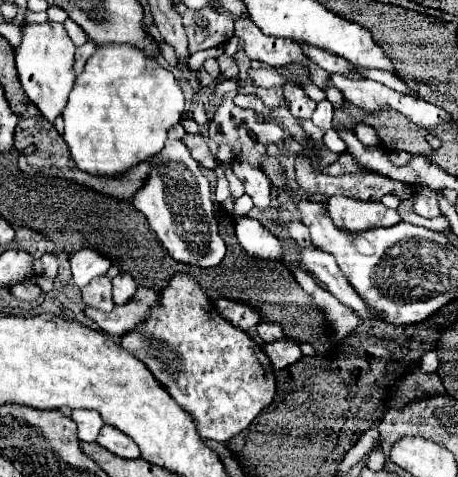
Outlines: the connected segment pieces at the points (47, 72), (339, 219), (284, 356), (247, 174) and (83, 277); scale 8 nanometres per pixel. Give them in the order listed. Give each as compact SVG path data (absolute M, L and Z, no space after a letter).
M45 22L45 24L25 24L23 40L15 48L15 66L19 72L21 86L29 100L41 110L41 114L53 124L61 116L67 96L75 84L75 46L69 42L69 36L63 24Z
M333 196L327 200L327 210L333 224L351 234L359 234L371 228L387 228L401 222L397 210L385 208L381 202L357 202L345 196Z
M291 340L275 342L275 344L265 344L263 350L271 358L271 362L273 362L275 368L287 368L287 366L295 364L301 358L299 346L291 344Z
M233 160L231 162L235 176L245 184L245 192L253 198L253 204L259 210L269 210L271 208L271 198L269 198L269 180L261 170L255 170L247 162Z
M79 250L71 256L71 272L73 272L73 282L79 286L79 288L85 288L93 278L99 278L99 276L105 276L111 262L97 254L95 250Z

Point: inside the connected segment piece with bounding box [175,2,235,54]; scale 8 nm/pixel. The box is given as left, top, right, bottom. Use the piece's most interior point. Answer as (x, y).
(206, 28)

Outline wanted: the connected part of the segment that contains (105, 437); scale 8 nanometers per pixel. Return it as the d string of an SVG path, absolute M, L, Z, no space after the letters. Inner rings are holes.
M103 426L101 428L97 444L101 444L105 450L109 450L109 452L121 456L121 458L139 458L137 444L113 426Z

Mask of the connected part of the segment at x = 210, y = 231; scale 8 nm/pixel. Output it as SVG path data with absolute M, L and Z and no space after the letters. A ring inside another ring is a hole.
M167 140L165 148L151 160L151 164L153 170L149 174L149 182L137 192L133 204L147 216L171 258L199 268L219 266L225 258L225 242L219 236L209 180L203 176L197 160L181 140Z

